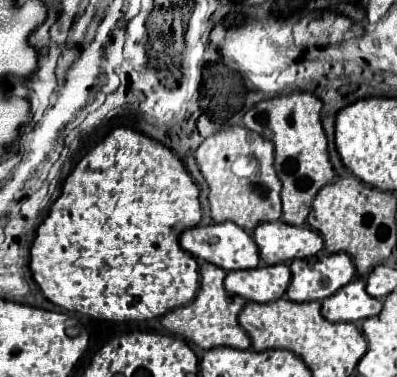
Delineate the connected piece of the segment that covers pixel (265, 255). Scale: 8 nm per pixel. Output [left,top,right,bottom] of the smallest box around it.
[254,221,322,265]

